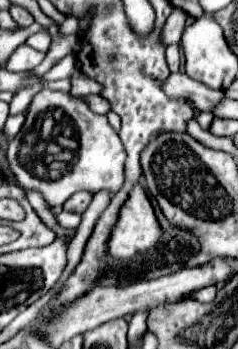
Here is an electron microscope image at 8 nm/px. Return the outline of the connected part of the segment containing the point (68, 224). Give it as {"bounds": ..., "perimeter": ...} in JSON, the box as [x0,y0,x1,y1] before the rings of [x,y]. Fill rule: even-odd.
{"bounds":[57,210,81,228],"perimeter":[[[65,210],[57,216],[57,224],[61,228],[77,228],[79,222],[81,222],[81,216],[79,214],[71,214],[71,212],[65,212]]]}

